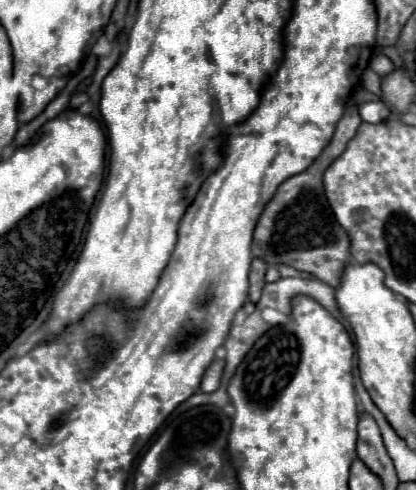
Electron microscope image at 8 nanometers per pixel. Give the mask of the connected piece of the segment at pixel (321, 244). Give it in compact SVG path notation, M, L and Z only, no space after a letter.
M357 104L347 106L345 114L341 116L341 120L337 124L333 140L319 154L319 158L307 170L287 178L277 188L275 196L265 206L265 212L261 214L261 218L255 226L253 244L251 244L251 252L255 258L261 258L269 266L277 266L277 264L293 266L301 272L313 274L315 278L323 280L325 284L329 284L333 288L337 286L343 266L351 260L349 236L343 234L341 226L337 224L337 220L331 214L331 208L329 208L325 192L323 192L321 178L323 178L323 172L329 166L329 162L333 162L333 158L337 158L337 154L341 154L341 150L345 150L349 138L353 138L353 134L357 132L361 122L363 120L359 116Z

